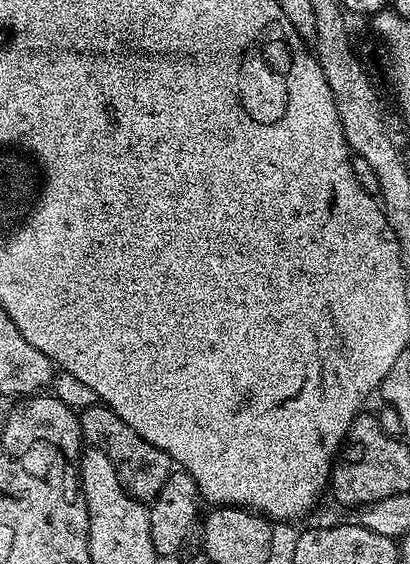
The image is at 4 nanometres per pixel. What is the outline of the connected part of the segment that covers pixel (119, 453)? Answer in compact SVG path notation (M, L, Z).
M98 402L90 406L85 412L79 413L79 417L81 437L91 447L102 450L106 458L110 458L126 491L138 501L152 501L158 490L166 486L166 478L170 478L174 471L171 458L158 450L158 446L150 446L150 442L138 438L138 434L134 434L134 430L130 430L130 426L126 426L126 422L122 422L122 418L118 418L118 414L114 414L114 410L104 404Z

